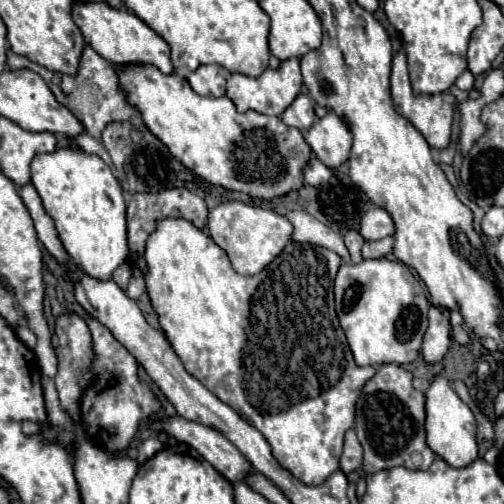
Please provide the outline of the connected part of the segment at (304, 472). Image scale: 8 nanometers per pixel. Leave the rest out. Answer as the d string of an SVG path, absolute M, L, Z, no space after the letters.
M167 218L167 220L161 220L157 224L157 230L149 236L147 248L145 248L145 262L147 262L145 284L147 284L147 294L151 298L151 306L157 312L159 324L161 324L167 340L171 342L175 354L183 362L185 370L193 378L197 378L209 392L213 392L221 402L229 404L239 416L243 416L249 424L253 424L271 444L271 450L273 450L273 456L277 458L277 462L281 466L285 466L287 470L291 470L295 478L299 478L305 484L317 486L317 484L325 482L333 472L337 472L339 470L339 456L343 452L345 432L355 426L355 402L357 402L363 386L367 384L367 380L371 380L377 372L377 368L373 368L373 366L357 366L355 364L353 354L351 354L349 344L347 344L347 338L345 338L345 334L339 326L337 314L335 314L333 280L335 280L337 270L339 270L341 258L335 252L321 248L321 246L289 242L285 246L285 250L263 272L259 272L255 276L241 276L233 270L227 252L221 250L203 230L197 230L191 222L181 220L181 218Z

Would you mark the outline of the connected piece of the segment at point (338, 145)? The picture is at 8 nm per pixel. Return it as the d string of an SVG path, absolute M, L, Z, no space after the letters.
M329 110L323 118L317 118L315 124L303 132L303 136L315 156L329 168L341 166L351 154L353 134L333 110Z

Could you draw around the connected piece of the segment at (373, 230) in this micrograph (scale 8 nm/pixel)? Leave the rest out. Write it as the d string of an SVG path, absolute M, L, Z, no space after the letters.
M371 208L365 212L365 218L361 218L359 232L365 240L381 240L385 236L395 234L395 224L383 208Z

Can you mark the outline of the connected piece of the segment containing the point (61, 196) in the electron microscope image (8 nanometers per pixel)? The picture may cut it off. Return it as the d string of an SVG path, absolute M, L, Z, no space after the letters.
M67 146L35 154L31 162L31 182L47 214L55 220L59 238L73 262L93 278L111 278L113 270L129 256L125 200L111 168L97 154Z

